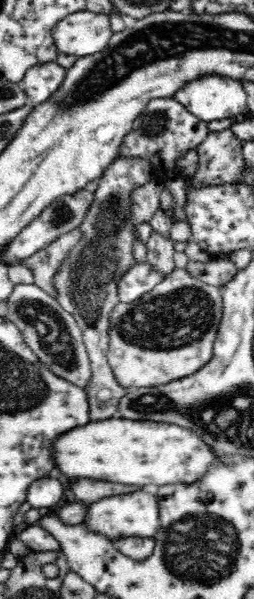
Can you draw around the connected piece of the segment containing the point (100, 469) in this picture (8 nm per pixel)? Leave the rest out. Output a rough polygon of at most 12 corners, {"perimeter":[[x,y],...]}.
{"perimeter":[[92,421],[54,443],[70,479],[199,481],[220,454],[157,421]]}

